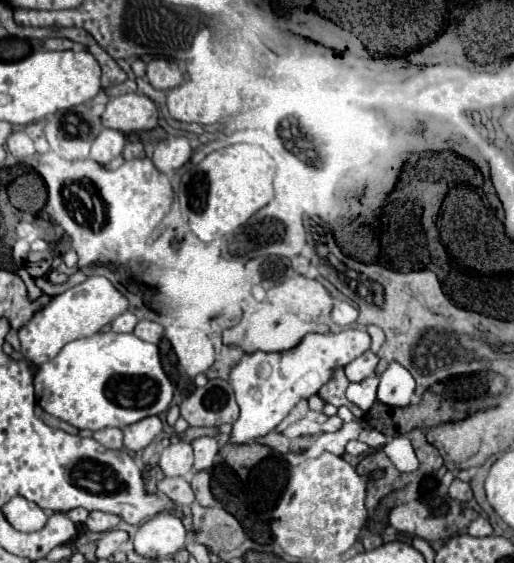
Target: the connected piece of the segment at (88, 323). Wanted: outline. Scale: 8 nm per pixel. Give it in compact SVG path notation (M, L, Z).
M92 275L84 283L56 295L18 331L22 343L20 351L32 363L42 365L46 361L52 361L66 343L98 333L104 325L122 315L126 309L128 309L128 299L106 277Z

